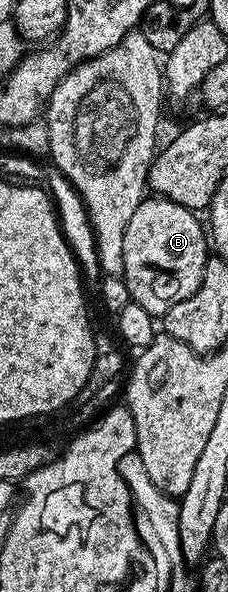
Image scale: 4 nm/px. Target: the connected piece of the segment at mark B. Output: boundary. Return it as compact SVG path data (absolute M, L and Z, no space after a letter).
M146 196L127 223L127 232L123 232L123 277L130 299L143 304L155 316L163 316L201 286L207 257L207 230L202 219L200 222L197 218L200 217L183 208L183 204Z

